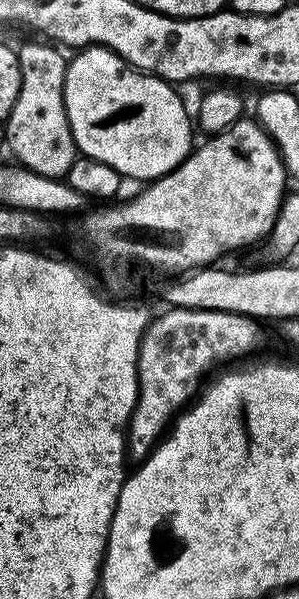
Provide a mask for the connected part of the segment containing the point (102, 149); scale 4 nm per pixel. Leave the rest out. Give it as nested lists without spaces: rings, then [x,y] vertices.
[[[90,45],[74,55],[77,56],[70,58],[65,68],[65,112],[75,145],[84,158],[103,161],[122,177],[152,181],[174,171],[191,154],[191,115],[185,112],[185,103],[177,96],[174,84],[129,66],[107,47]]]

